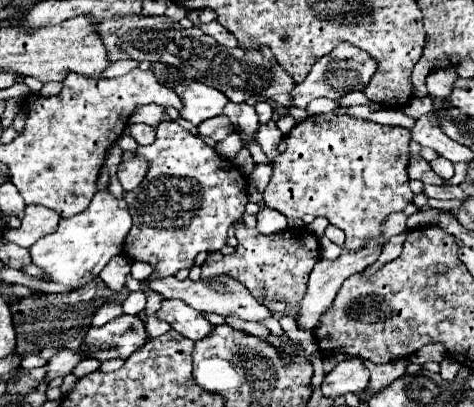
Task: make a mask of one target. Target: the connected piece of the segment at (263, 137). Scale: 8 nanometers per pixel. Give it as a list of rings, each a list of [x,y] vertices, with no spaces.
[[[268,121],[266,125],[260,125],[260,127],[258,127],[256,141],[260,143],[262,151],[266,153],[266,157],[268,157],[270,161],[274,161],[274,159],[278,157],[278,149],[276,149],[276,147],[278,147],[280,139],[282,139],[282,133],[278,131],[278,127],[276,127],[274,121]]]

